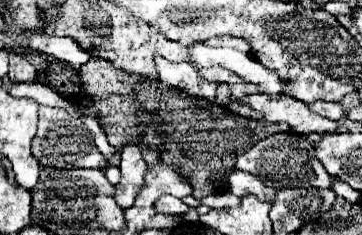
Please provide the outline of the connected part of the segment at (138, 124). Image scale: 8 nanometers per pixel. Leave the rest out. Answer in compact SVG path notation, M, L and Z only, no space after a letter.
M91 57L79 69L79 78L83 92L93 100L95 112L99 116L99 124L103 126L107 134L107 142L121 150L129 138L139 138L145 130L143 118L159 116L163 134L169 138L165 146L165 164L173 164L193 186L195 198L205 198L217 190L221 190L221 184L211 184L209 178L213 172L231 172L235 170L235 158L243 152L247 152L251 146L255 146L259 140L277 134L287 132L289 126L285 124L269 124L269 122L257 122L241 118L217 104L209 104L203 98L191 98L179 90L167 88L163 82L151 82L133 78L129 74L123 74L121 70L113 68L107 60Z

